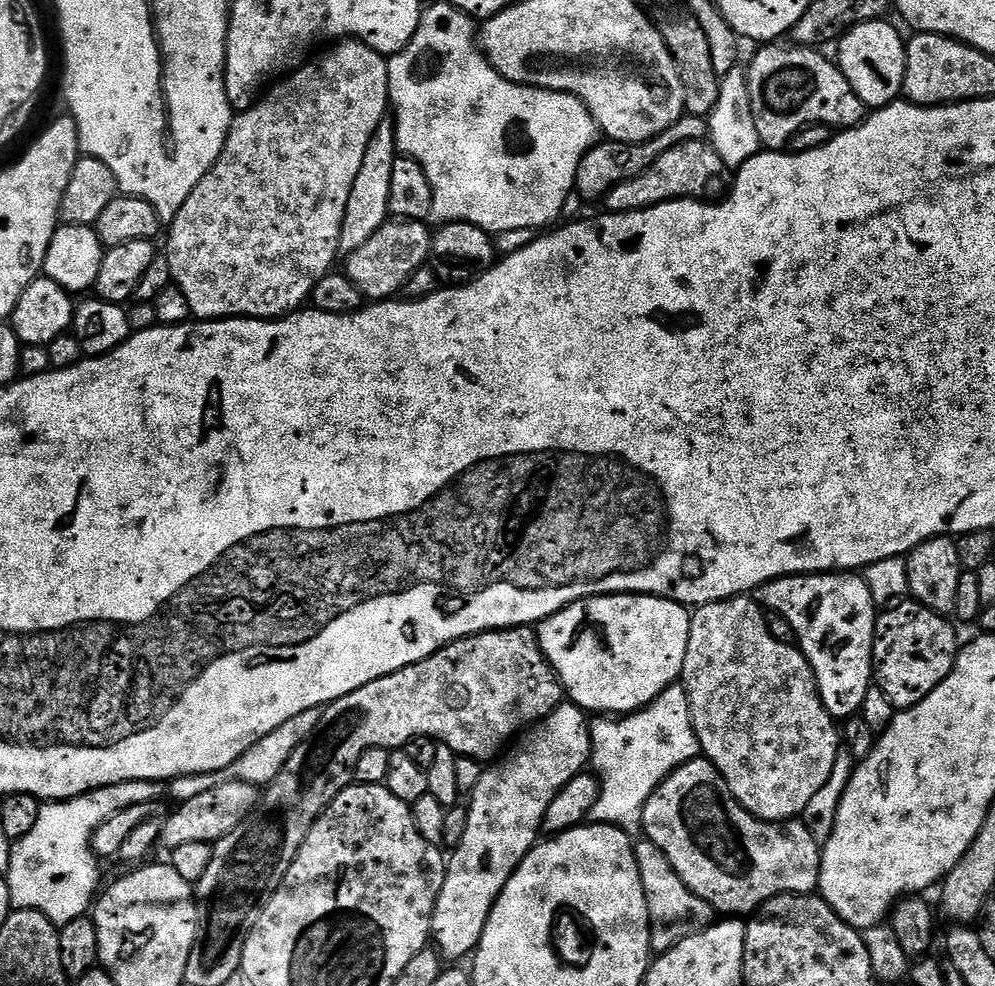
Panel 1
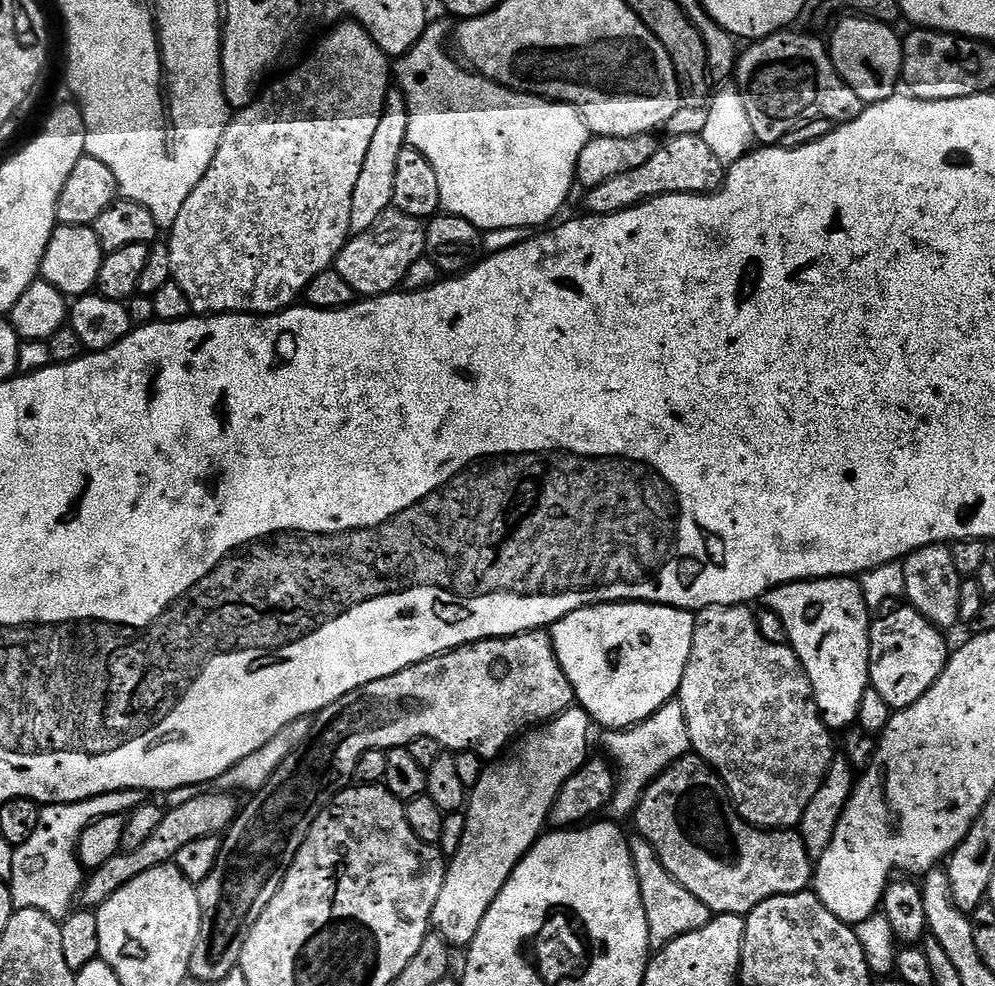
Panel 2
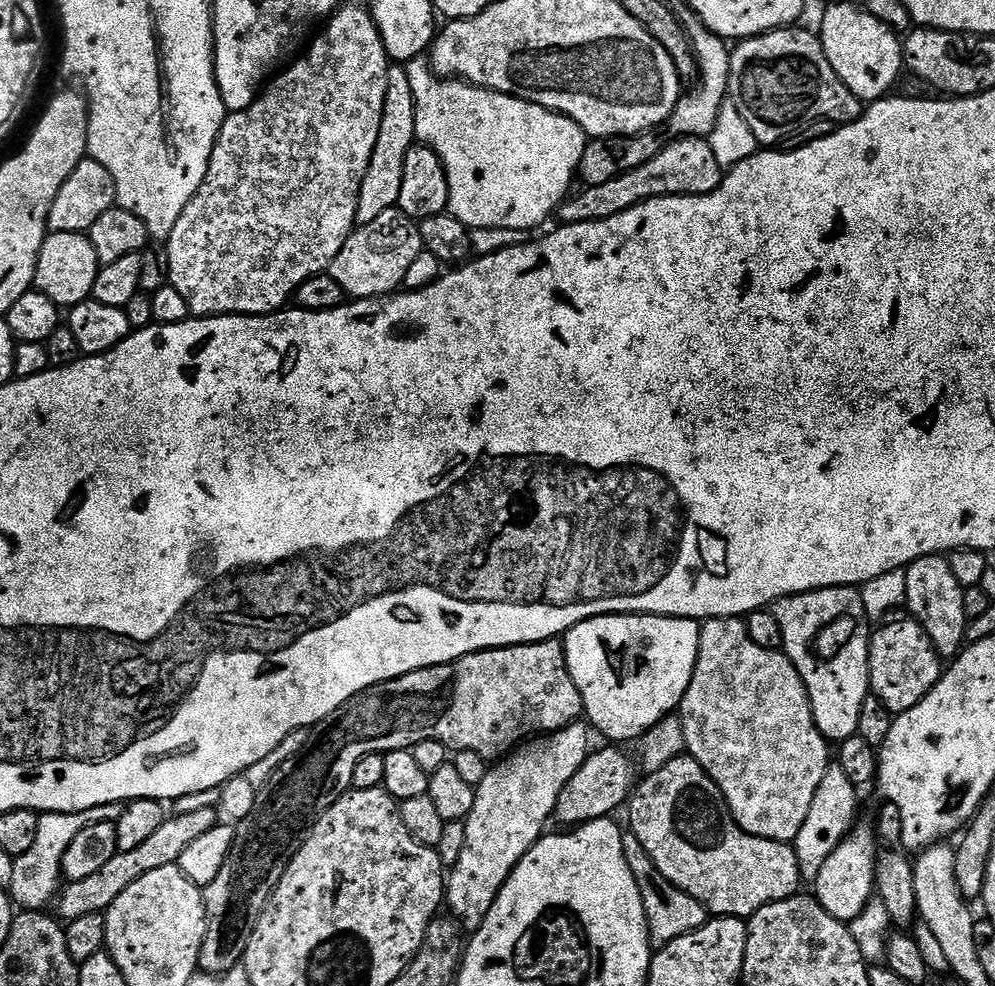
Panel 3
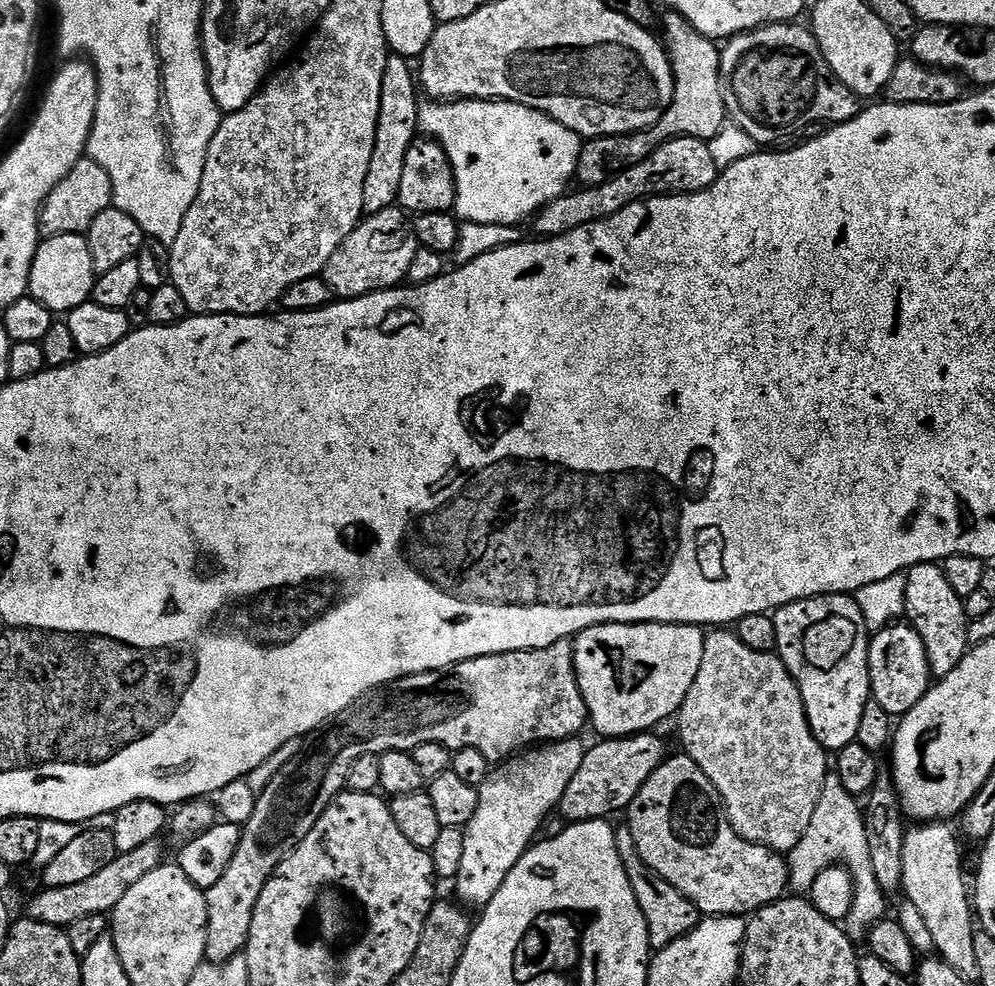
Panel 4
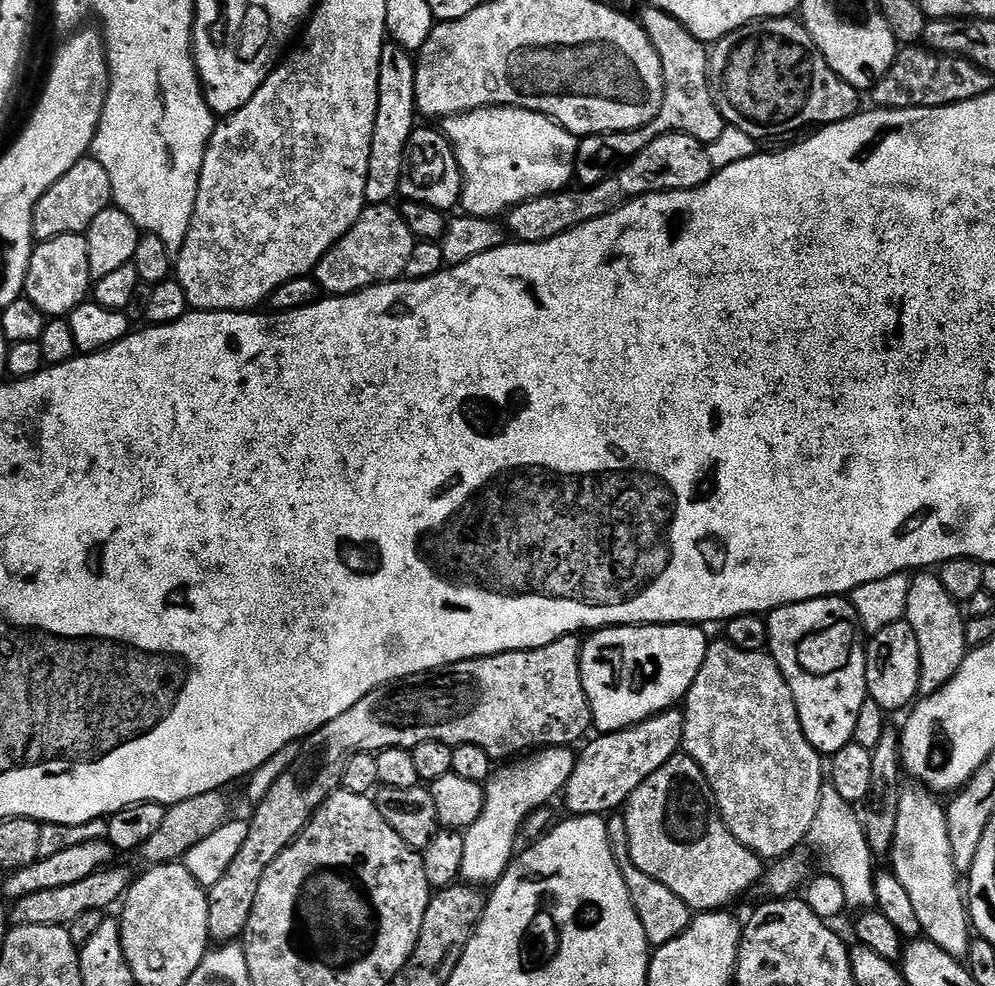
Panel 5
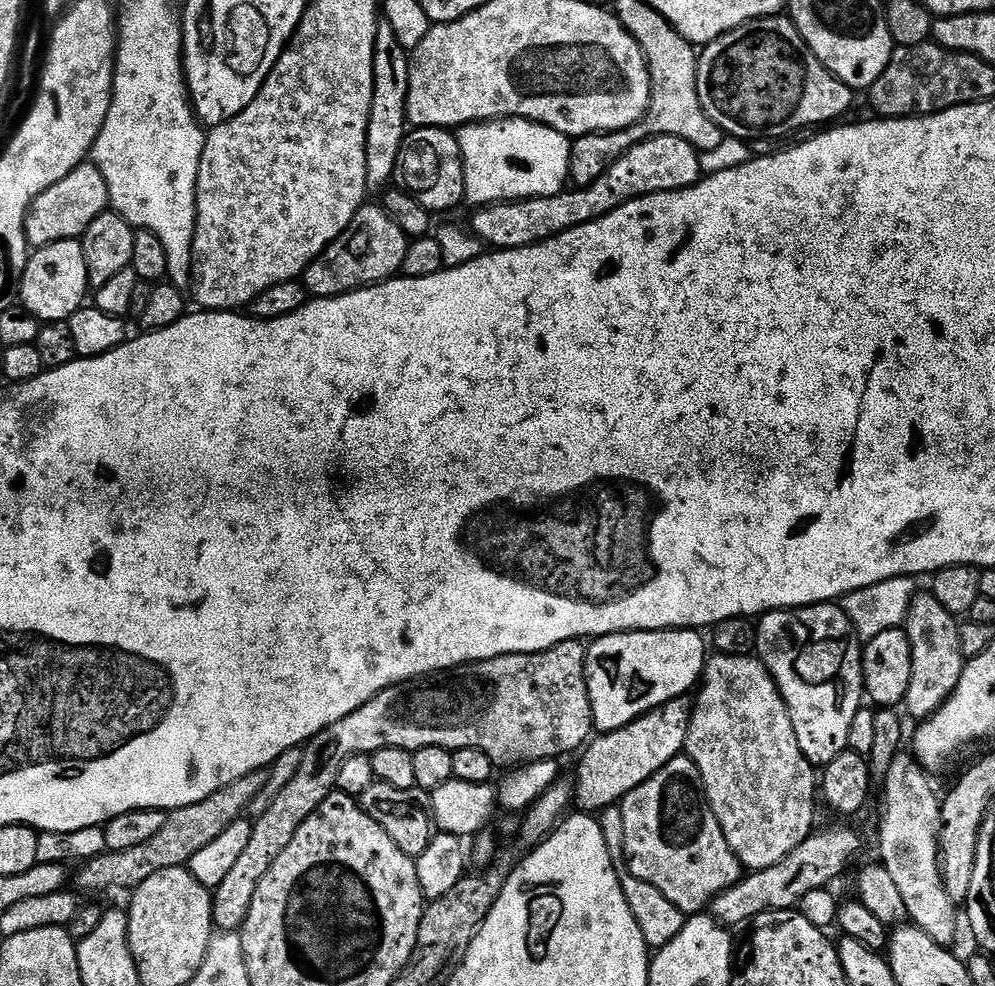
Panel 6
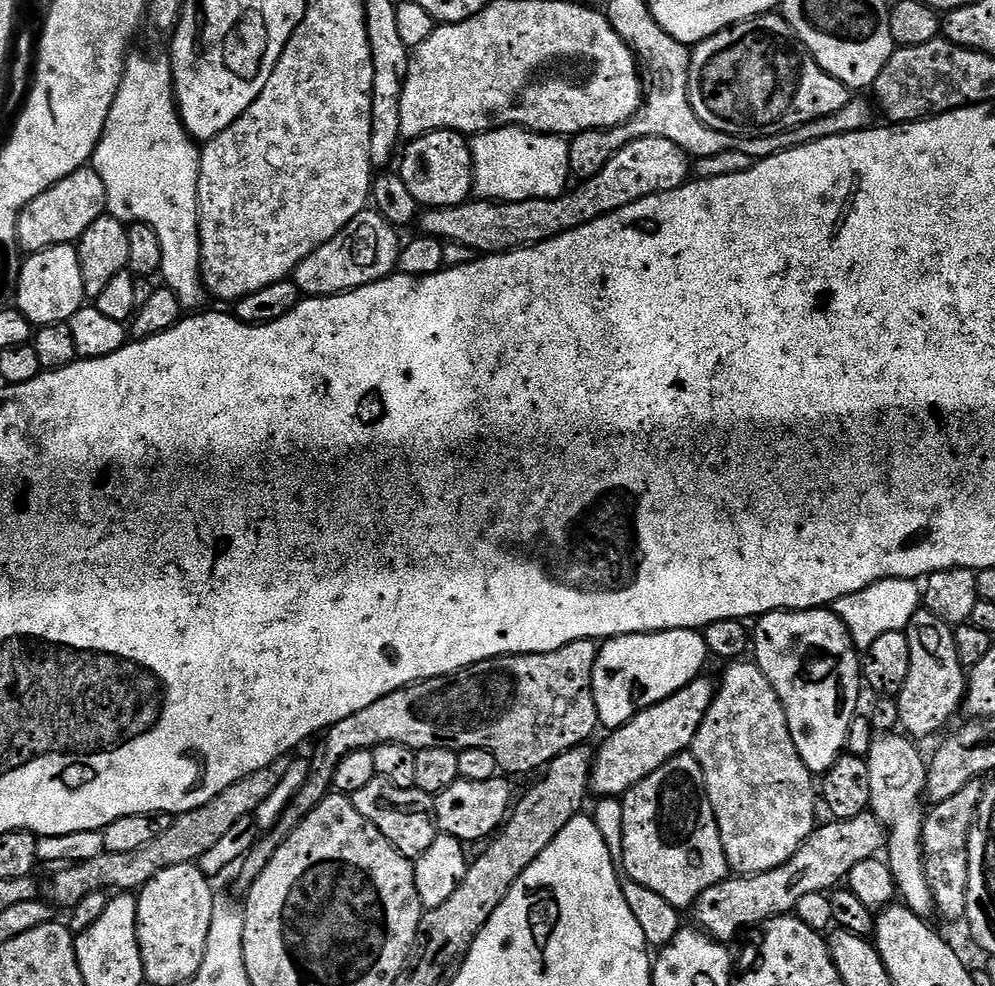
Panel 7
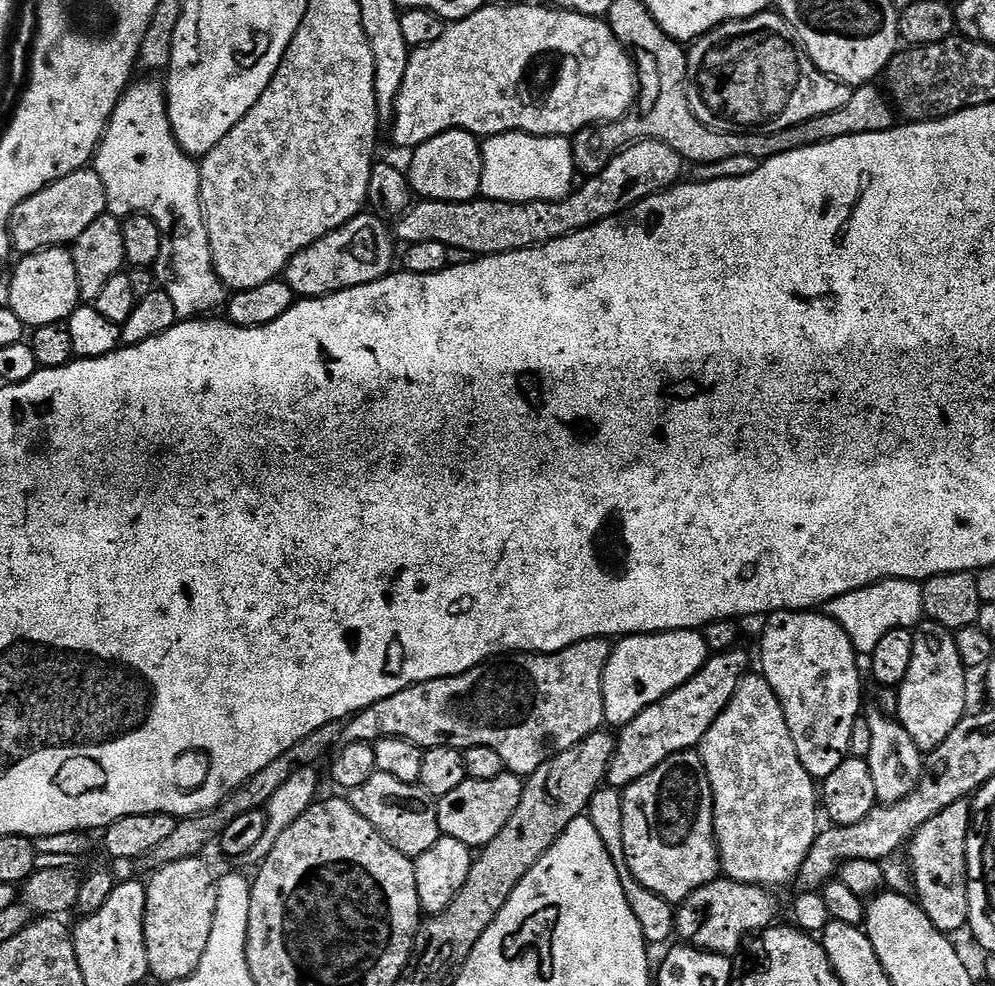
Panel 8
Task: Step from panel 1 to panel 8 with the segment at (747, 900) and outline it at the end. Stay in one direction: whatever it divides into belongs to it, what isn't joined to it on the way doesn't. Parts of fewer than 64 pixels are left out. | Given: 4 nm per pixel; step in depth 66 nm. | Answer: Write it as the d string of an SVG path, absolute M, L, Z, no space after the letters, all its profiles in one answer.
M699 751L676 752L667 756L649 776L638 778L622 792L622 842L630 874L654 894L673 906L690 898L694 890L721 875L720 853L716 850L716 827L712 813L712 787Z

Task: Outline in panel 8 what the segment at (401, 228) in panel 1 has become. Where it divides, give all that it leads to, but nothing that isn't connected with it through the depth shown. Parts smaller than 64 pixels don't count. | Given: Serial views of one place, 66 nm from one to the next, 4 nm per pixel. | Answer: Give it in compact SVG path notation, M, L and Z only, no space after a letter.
M361 214L346 222L337 232L323 236L318 242L306 246L282 273L282 279L296 291L297 297L316 300L354 286L366 286L393 271L392 244L394 236L383 219L375 214Z

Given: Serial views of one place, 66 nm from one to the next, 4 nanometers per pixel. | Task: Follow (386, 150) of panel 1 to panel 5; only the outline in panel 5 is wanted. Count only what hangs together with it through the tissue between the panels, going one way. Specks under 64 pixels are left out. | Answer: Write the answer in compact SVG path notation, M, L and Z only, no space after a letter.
M395 42L385 43L382 62L378 66L378 118L374 118L374 138L370 142L370 166L366 174L364 198L369 205L395 201L400 191L406 142L418 127L415 81L416 61L413 53Z

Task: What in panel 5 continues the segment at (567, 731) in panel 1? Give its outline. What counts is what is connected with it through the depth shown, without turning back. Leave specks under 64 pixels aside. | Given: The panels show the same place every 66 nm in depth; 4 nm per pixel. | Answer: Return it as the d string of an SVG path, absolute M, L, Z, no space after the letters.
M571 747L541 748L493 771L484 785L482 814L478 822L474 822L464 832L460 875L467 883L473 886L492 886L504 877L517 851L516 839L520 836L520 827L527 822L531 812L538 811L543 804L550 803L555 796L557 799L563 793L576 765L576 757L577 753Z

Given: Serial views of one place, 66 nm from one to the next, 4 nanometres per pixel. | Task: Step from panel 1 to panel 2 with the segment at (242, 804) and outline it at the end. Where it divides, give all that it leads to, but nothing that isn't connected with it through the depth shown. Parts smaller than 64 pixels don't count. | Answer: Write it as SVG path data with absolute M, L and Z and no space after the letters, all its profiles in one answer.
M212 790L201 791L204 792L201 796L190 797L189 800L182 801L177 808L169 807L164 813L158 830L154 830L153 836L143 846L138 846L138 850L129 852L121 850L114 858L110 858L110 862L102 862L102 866L91 869L80 889L79 903L84 903L81 905L88 910L101 908L106 902L106 898L110 898L110 894L122 890L122 886L126 886L126 882L134 882L134 878L138 878L138 874L142 874L146 870L154 870L163 864L173 863L178 850L182 850L182 846L190 846L190 842L198 842L198 838L220 836L227 832L238 815L238 804L236 808L236 800L232 797L235 795L224 790L208 791Z

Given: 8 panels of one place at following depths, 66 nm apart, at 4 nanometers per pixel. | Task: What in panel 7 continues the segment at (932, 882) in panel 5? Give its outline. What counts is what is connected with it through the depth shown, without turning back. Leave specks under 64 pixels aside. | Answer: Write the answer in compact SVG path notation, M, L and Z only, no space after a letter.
M904 734L877 735L873 739L866 757L870 770L870 810L878 817L886 833L886 859L894 874L896 891L903 907L928 918L936 912L934 894L926 878L922 842L928 766L926 756L911 743L915 744Z

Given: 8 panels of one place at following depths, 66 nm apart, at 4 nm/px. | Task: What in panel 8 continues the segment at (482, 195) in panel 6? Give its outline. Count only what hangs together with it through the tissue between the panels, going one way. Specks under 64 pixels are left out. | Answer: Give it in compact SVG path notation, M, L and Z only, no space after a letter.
M503 132L500 136L489 136L483 141L482 151L485 161L492 162L496 160L496 164L500 168L512 168L517 164L522 171L528 172L528 192L500 192L498 199L502 202L514 202L515 204L525 204L526 202L534 202L535 200L561 200L566 198L569 192L573 191L574 183L572 179L577 179L578 173L576 171L576 163L574 162L574 154L572 153L572 141L567 136L532 136L528 132Z

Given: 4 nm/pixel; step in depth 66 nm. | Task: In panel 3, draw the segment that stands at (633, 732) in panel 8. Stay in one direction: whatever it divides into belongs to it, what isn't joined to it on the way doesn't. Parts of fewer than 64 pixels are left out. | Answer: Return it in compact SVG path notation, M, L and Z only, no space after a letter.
M604 746L608 748L600 748L593 751L586 758L586 762L582 762L582 766L578 770L578 774L574 774L574 778L570 778L570 782L566 782L566 786L562 790L562 794L558 794L558 802L556 803L556 811L554 813L555 823L564 825L560 826L579 826L581 824L589 824L592 820L602 820L613 815L615 808L623 809L626 801L629 799L630 793L634 788L634 779L632 780L632 760L624 752L619 752L619 747Z

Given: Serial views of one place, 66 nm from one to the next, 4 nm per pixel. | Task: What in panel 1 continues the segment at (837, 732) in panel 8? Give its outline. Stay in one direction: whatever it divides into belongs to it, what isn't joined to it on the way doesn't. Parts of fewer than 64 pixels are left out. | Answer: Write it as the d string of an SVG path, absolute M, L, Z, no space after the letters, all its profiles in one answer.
M822 572L802 576L783 576L766 582L757 588L754 599L761 608L768 612L779 612L790 626L794 626L796 644L814 670L816 685L822 702L832 719L843 722L860 711L862 702L866 702L868 689L874 684L874 665L872 647L876 641L876 617L878 606L870 598L870 586L866 586L863 575Z

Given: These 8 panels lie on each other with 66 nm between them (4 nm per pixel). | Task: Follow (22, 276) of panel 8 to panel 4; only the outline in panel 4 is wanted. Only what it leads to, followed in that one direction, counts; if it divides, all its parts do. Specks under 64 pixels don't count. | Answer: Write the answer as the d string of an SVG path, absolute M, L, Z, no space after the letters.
M58 234L41 239L30 266L27 295L33 296L54 314L67 314L89 303L96 285L97 270L90 258L87 235Z

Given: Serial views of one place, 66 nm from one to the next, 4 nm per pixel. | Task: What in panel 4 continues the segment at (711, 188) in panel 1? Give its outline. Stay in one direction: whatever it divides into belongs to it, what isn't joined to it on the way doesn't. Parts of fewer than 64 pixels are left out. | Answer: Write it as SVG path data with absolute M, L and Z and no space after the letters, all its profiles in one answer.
M679 136L676 140L666 141L661 148L656 148L654 154L638 162L638 166L630 166L630 170L622 170L622 174L593 188L581 187L580 192L568 190L564 195L551 200L534 217L535 235L540 238L561 236L595 220L610 218L618 214L618 210L635 204L638 200L647 200L650 196L701 192L712 186L717 175L718 169L714 166L714 157L708 149L708 141Z

